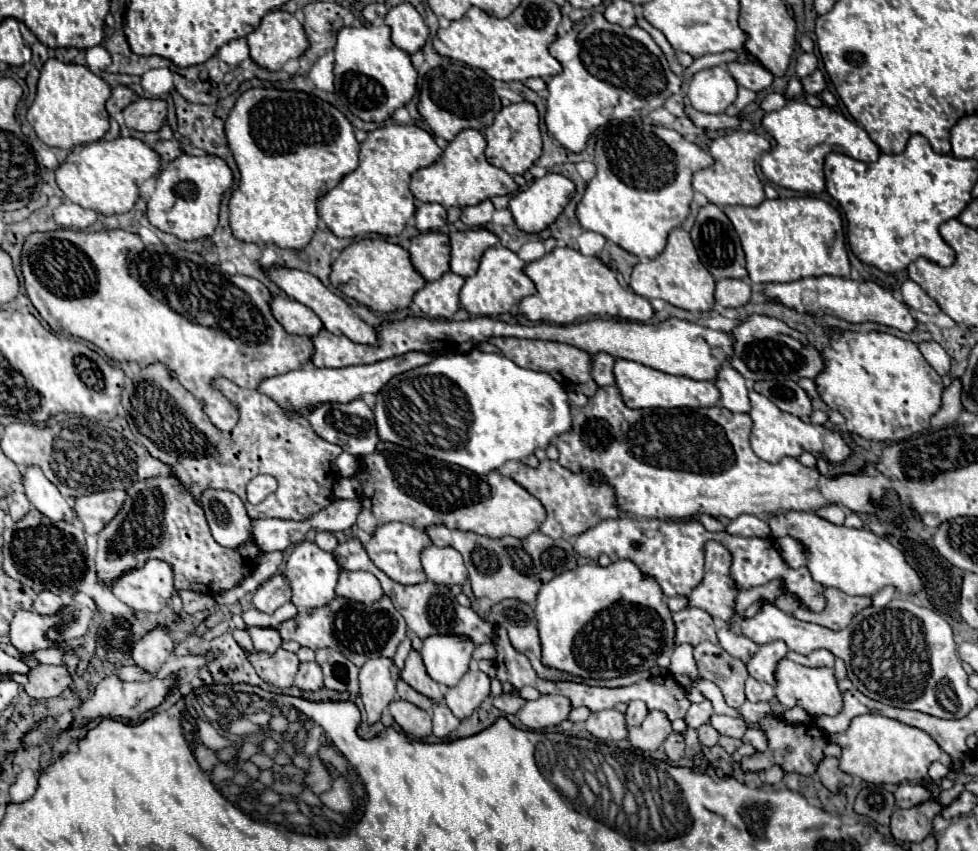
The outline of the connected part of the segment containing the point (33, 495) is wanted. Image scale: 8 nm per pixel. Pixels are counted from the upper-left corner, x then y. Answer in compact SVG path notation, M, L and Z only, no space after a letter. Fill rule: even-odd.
M27 466L23 470L23 488L29 502L51 520L75 520L75 512L65 496L45 478L39 466Z

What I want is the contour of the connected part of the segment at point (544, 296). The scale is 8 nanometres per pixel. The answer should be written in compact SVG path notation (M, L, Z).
M557 246L543 258L529 262L525 266L525 274L535 282L535 294L521 300L519 308L531 322L553 322L553 324L571 324L575 320L581 320L585 316L617 316L633 322L649 322L653 316L653 308L647 298L631 292L629 288L623 288L617 282L617 274L605 266L597 256L583 256L579 250Z

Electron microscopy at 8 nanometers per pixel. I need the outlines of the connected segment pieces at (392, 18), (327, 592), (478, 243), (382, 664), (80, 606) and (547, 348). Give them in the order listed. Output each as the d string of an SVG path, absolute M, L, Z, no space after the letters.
M409 2L393 6L385 16L385 24L393 32L393 42L409 54L419 50L429 38L429 28L425 20L417 12L417 8Z
M301 542L293 548L289 562L285 566L285 576L293 588L291 602L297 608L309 608L309 606L325 606L331 598L335 598L335 584L337 584L337 572L339 564L335 562L331 552L323 552L315 542Z
M469 228L465 232L451 232L451 272L469 278L477 272L483 252L499 244L499 236L487 228Z
M371 658L359 670L361 700L365 704L367 722L379 720L383 708L397 698L395 682L399 678L399 668L391 658Z
M75 592L73 594L73 604L71 606L63 606L59 612L55 614L37 614L33 610L19 610L11 622L11 630L9 630L9 638L11 644L19 650L19 652L31 652L31 650L45 650L45 648L53 648L59 642L71 640L71 638L79 638L87 632L89 622L93 618L95 612L95 602L83 594L83 592Z
M489 338L487 342L495 344L507 358L511 358L515 364L551 374L559 384L565 384L563 388L571 388L577 392L583 392L585 396L593 396L597 392L597 384L593 382L589 368L591 368L591 356L585 350L579 350L569 344L561 342L545 342L545 340L519 340L519 338Z

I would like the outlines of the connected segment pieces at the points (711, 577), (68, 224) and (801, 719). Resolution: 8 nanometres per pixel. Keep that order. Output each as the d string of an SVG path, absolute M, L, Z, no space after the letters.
M709 540L705 546L705 576L691 592L689 606L709 612L715 620L729 622L735 614L735 598L739 592L729 572L731 552L723 544Z
M63 202L53 212L53 218L61 228L79 228L79 230L89 228L97 220L97 216L99 214L95 210L81 208L79 204L73 202Z
M793 706L793 708L787 708L783 714L781 714L787 722L791 724L809 724L813 718L801 708L801 706Z

